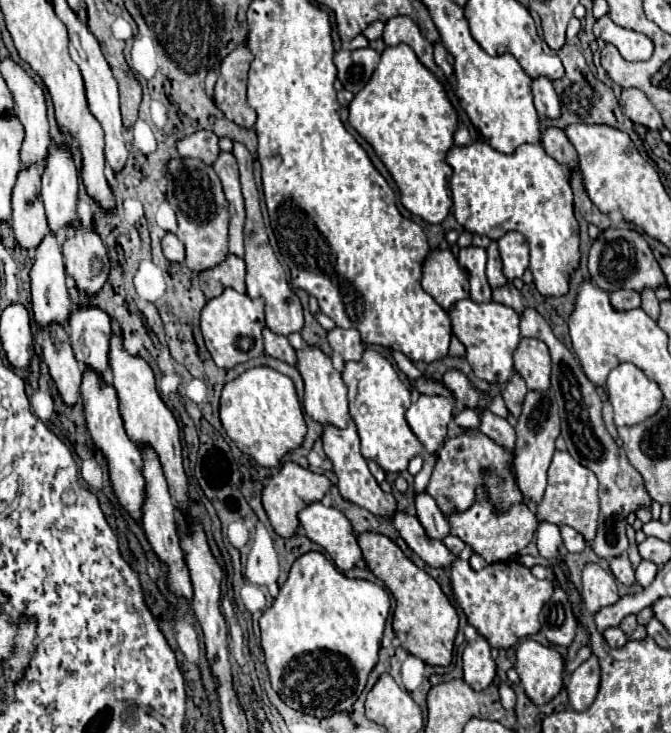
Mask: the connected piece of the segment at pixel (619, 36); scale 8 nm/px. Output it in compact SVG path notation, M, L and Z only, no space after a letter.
M609 15L595 21L593 35L605 43L615 45L621 57L627 61L645 61L653 55L653 43L647 35L637 31L627 31L615 25Z

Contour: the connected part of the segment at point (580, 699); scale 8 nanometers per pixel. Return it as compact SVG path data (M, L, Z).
M591 655L571 673L567 681L567 693L569 703L575 711L585 711L595 701L599 691L599 673L601 669L595 655Z

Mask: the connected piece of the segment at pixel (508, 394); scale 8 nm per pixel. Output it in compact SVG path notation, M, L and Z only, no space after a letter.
M515 373L501 395L503 395L503 399L505 399L505 405L507 405L509 413L511 413L513 417L519 417L519 415L521 415L521 407L523 407L523 399L525 399L525 395L527 395L525 381L521 381L521 377L517 377L517 373Z

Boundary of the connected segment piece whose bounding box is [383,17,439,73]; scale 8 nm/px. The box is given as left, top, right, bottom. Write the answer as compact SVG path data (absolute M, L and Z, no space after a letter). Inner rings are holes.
M393 17L385 23L385 33L383 33L383 41L387 45L399 45L405 43L409 45L419 61L429 69L429 71L437 71L439 67L433 61L433 45L421 35L417 23L411 17Z

